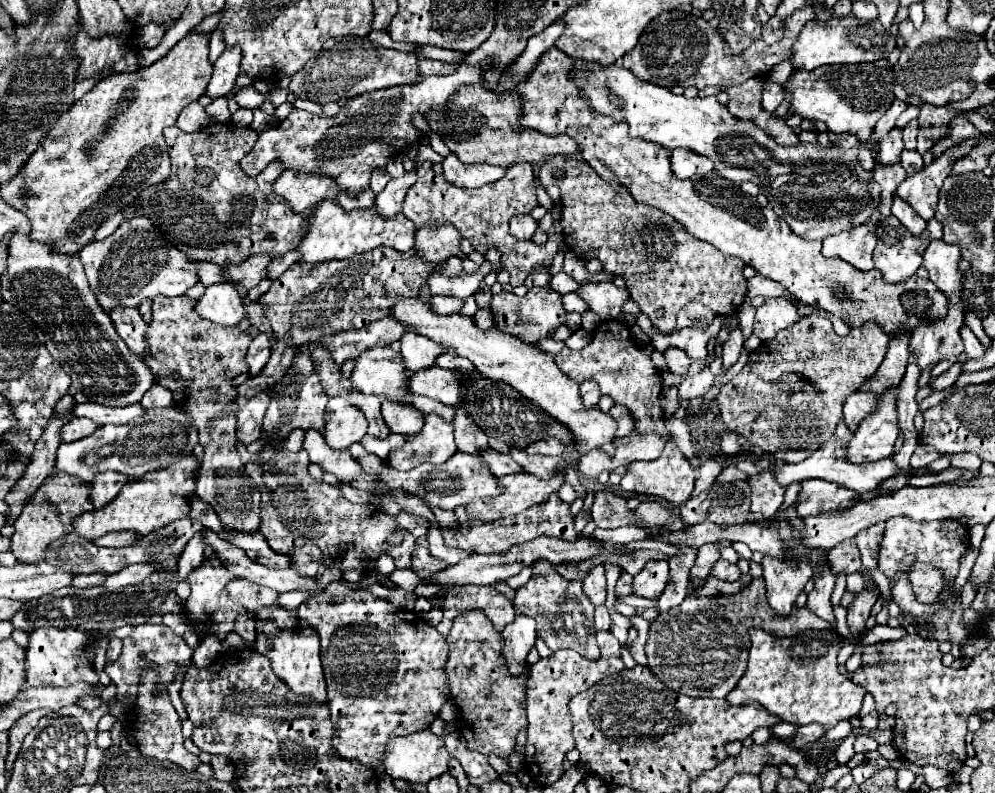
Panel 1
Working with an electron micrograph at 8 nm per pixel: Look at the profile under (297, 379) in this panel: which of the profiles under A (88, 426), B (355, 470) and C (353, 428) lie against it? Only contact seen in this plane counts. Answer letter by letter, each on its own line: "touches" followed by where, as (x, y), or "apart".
A: apart
B: touches (313, 428)
C: touches (325, 413)

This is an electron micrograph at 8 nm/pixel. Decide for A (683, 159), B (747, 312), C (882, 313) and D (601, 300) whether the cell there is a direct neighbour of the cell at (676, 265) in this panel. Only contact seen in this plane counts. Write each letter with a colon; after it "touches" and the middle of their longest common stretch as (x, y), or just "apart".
A: apart
B: touches (740, 306)
C: touches (662, 211)
D: touches (628, 292)

